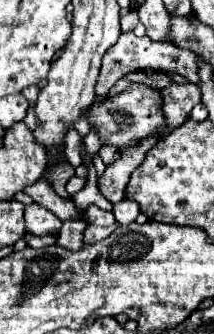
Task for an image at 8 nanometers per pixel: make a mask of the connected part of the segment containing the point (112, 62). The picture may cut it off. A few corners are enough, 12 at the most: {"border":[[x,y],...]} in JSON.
{"border":[[120,34],[108,48],[98,96],[130,72],[172,72],[198,82],[194,52]]}

